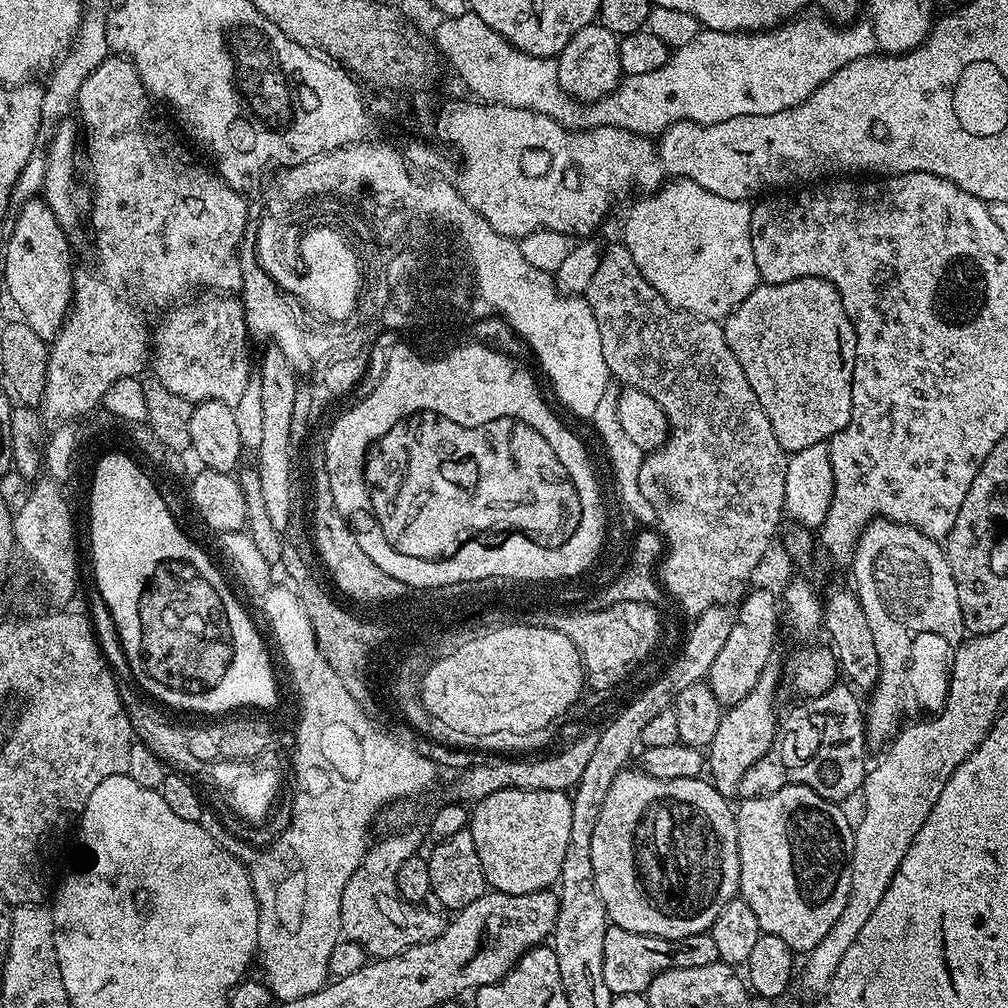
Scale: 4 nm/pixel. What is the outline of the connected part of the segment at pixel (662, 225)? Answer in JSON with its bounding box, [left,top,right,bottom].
[622,178,761,321]

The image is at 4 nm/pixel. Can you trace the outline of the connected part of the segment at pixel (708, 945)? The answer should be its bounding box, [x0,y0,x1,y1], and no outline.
[602,923,720,996]

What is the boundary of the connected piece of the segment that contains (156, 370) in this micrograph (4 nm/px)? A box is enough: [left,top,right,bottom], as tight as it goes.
[150,294,250,406]

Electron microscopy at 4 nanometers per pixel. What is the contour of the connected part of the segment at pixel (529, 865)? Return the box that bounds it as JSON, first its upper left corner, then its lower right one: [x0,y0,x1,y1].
[470,788,572,896]

